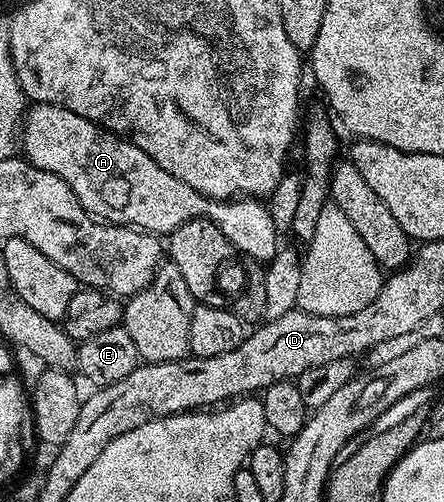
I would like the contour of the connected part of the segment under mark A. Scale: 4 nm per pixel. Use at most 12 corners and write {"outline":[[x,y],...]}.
{"outline":[[48,103],[27,162],[108,223],[170,233],[206,217],[238,254],[281,246],[258,198],[206,199],[128,139]]}

